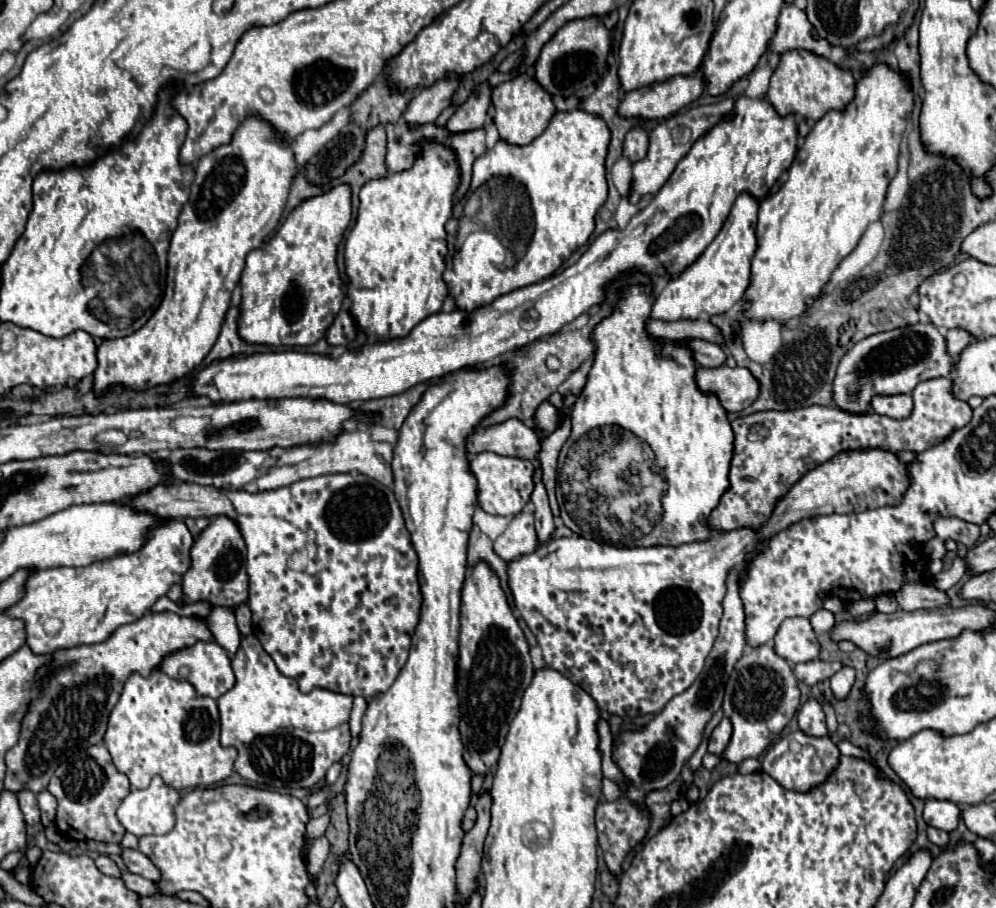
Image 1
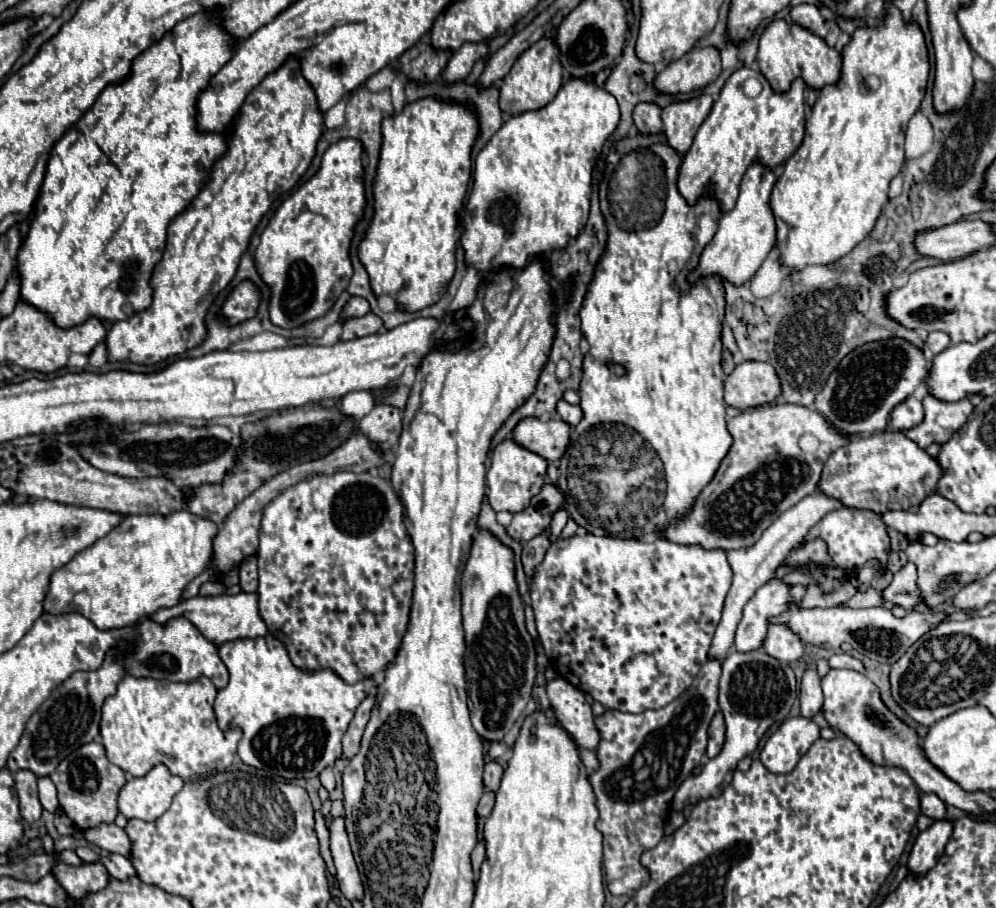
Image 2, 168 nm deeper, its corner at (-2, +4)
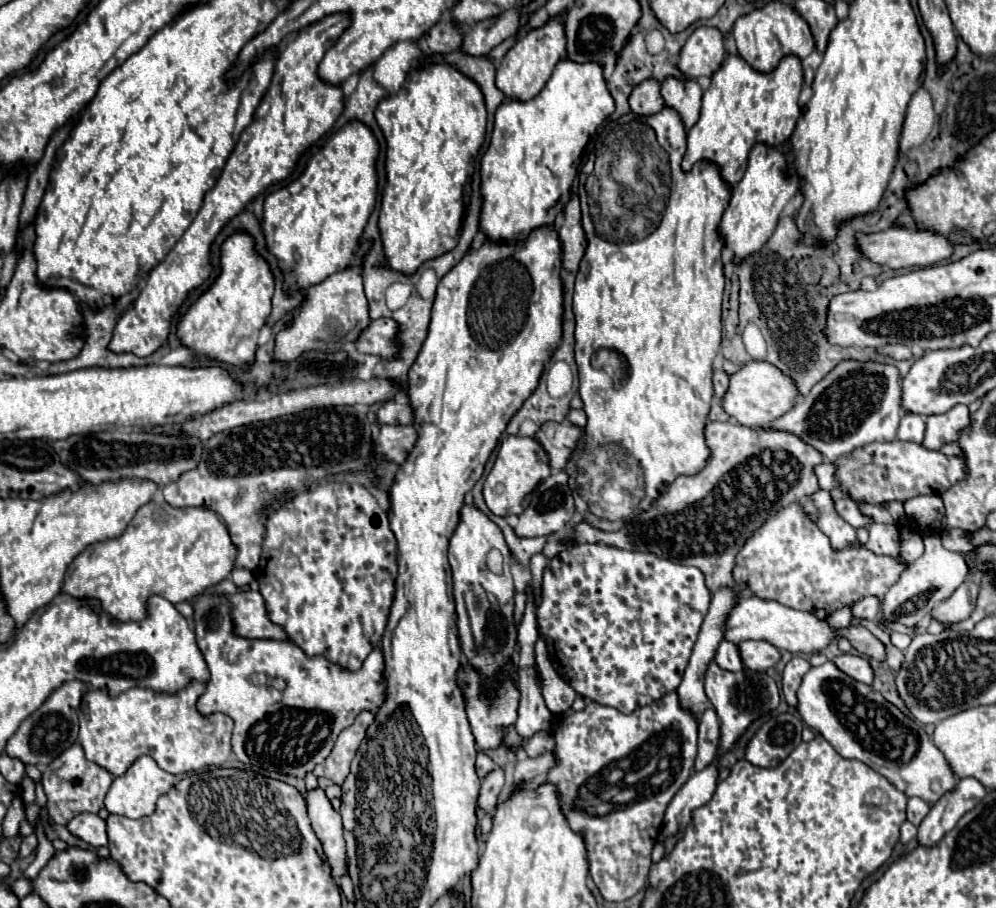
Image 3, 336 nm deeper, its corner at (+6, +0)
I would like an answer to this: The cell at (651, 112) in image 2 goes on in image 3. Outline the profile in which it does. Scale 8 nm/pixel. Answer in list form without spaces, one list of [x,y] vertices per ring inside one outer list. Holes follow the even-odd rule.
[[[654,79],[642,81],[634,87],[630,95],[630,111],[636,115],[652,115],[660,113],[664,107],[662,97],[660,97],[660,85]]]

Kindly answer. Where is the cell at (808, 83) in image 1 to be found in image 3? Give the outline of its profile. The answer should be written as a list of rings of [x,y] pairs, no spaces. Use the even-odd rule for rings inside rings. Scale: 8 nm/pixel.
[[[780,1],[766,3],[762,9],[756,9],[750,15],[740,17],[734,23],[732,35],[740,57],[760,73],[770,73],[772,69],[776,69],[780,59],[786,55],[796,55],[798,59],[806,59],[812,51],[816,51],[816,43],[808,29],[808,23],[792,7]]]

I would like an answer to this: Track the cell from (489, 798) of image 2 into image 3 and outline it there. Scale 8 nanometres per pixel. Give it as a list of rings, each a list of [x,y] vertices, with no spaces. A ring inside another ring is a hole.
[[[494,769],[492,773],[488,773],[482,779],[482,787],[480,787],[480,797],[478,797],[478,807],[486,813],[494,811],[494,805],[498,801],[498,797],[504,791],[504,771],[502,769]]]

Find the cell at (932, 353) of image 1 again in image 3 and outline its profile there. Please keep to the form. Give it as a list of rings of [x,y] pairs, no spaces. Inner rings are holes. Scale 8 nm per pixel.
[[[842,361],[812,387],[802,403],[798,399],[792,411],[770,425],[798,435],[828,461],[848,455],[852,449],[872,441],[894,441],[902,413],[900,381],[902,377],[894,365],[880,361]]]

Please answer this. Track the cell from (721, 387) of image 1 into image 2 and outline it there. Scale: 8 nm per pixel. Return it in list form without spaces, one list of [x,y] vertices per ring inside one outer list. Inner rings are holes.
[[[744,361],[726,377],[724,401],[736,409],[774,403],[782,395],[780,377],[766,361]]]

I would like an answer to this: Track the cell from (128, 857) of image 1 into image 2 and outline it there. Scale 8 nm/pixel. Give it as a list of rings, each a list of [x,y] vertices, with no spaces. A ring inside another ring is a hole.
[[[100,823],[92,829],[86,829],[84,839],[98,845],[100,849],[106,849],[110,853],[118,853],[124,857],[128,855],[128,849],[130,849],[128,835],[116,823]]]

